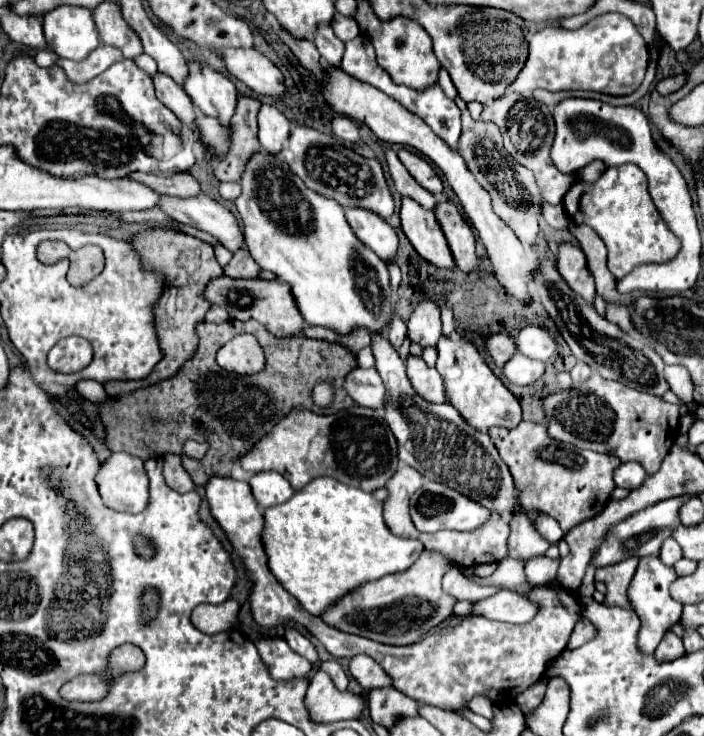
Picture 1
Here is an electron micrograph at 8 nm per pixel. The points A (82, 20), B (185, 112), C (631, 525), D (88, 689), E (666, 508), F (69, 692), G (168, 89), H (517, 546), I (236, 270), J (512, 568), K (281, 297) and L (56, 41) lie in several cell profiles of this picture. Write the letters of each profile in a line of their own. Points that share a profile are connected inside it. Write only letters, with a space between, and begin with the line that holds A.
A L
B G
C E
D F
H
I
J
K

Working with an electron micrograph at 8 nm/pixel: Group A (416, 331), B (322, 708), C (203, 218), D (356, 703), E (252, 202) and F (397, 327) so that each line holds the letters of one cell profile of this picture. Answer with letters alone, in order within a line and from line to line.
A
B D
C
E
F

